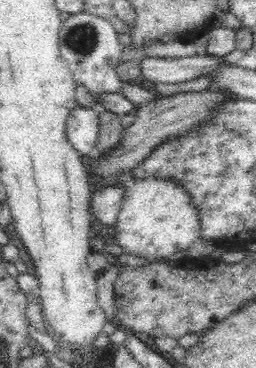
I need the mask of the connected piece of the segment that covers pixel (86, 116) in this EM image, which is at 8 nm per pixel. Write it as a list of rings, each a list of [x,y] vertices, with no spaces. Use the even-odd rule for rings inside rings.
[[[76,106],[68,116],[65,129],[70,146],[81,156],[93,154],[99,127],[100,122],[95,110]]]

